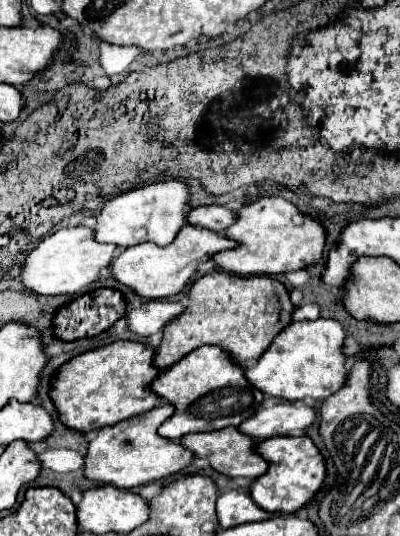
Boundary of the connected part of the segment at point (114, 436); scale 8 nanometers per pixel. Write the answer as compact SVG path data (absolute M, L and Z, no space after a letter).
M159 403L155 409L119 421L117 425L107 425L99 429L99 435L89 443L89 451L85 455L85 475L93 481L117 485L119 489L133 489L139 485L147 485L151 481L159 481L173 473L179 473L187 465L193 463L195 453L181 445L181 441L165 439L157 433L159 425L173 415L171 403Z

